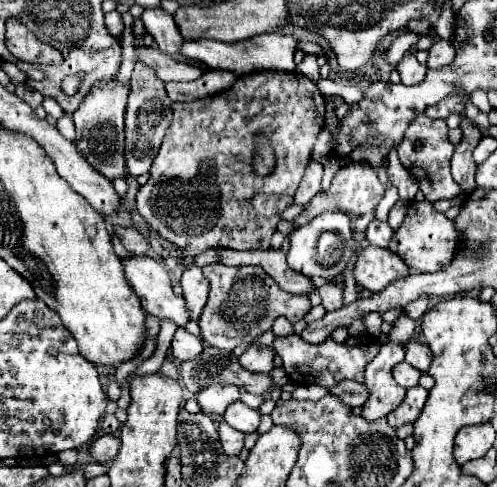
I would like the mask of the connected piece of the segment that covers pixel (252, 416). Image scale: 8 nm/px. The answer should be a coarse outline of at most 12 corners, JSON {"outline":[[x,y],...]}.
{"outline":[[238,400],[224,420],[238,432],[256,434],[260,414]]}

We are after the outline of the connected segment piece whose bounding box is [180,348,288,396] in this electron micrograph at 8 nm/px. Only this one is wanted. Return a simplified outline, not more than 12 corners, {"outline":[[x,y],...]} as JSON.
{"outline":[[204,348],[180,364],[184,386],[198,394],[228,382],[250,394],[284,386],[275,367],[268,376],[244,370],[232,352]]}

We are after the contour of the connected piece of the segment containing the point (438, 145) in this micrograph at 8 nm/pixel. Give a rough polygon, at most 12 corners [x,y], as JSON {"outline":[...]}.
{"outline":[[420,114],[398,146],[426,200],[462,194],[444,120]]}

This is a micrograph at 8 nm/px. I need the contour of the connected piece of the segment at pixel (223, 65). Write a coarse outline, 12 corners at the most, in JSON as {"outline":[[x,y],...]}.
{"outline":[[280,32],[244,42],[184,40],[180,54],[250,74],[294,70],[298,40]]}

